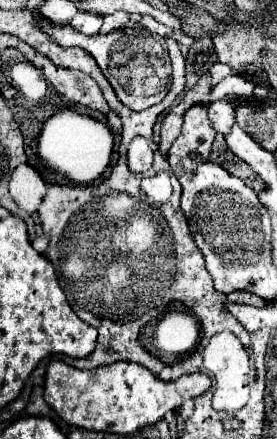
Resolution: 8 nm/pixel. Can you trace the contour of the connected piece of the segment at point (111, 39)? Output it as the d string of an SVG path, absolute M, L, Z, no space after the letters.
M42 19L40 23L42 23L44 31L54 41L58 41L62 47L82 47L84 51L88 51L96 59L104 77L114 87L118 99L132 111L148 109L148 107L160 103L164 99L164 95L168 93L168 89L172 85L172 77L170 77L172 69L170 69L170 57L168 57L164 37L160 37L152 31L146 31L146 29L118 29L108 35L88 37L88 35L82 35L80 31L72 29L70 25L60 27L46 19Z

